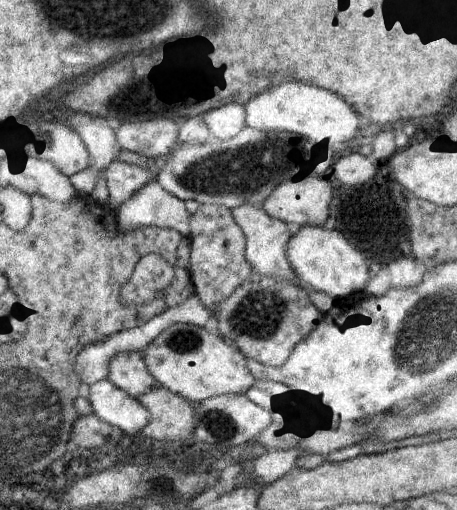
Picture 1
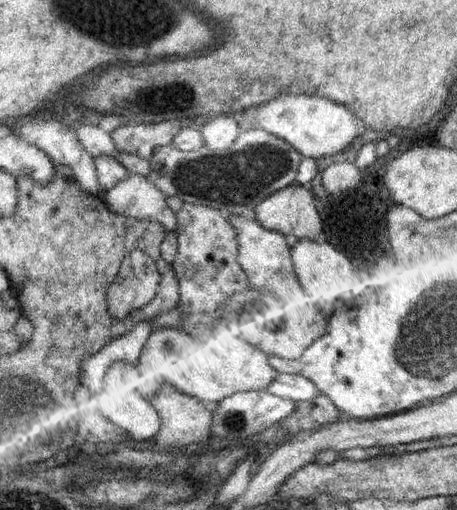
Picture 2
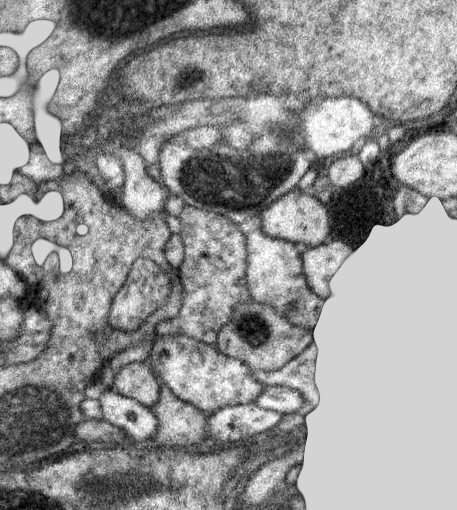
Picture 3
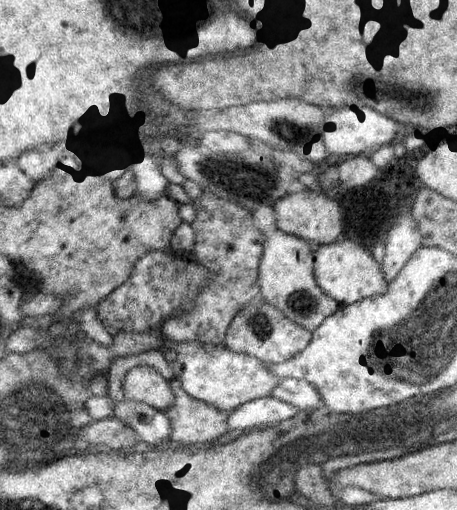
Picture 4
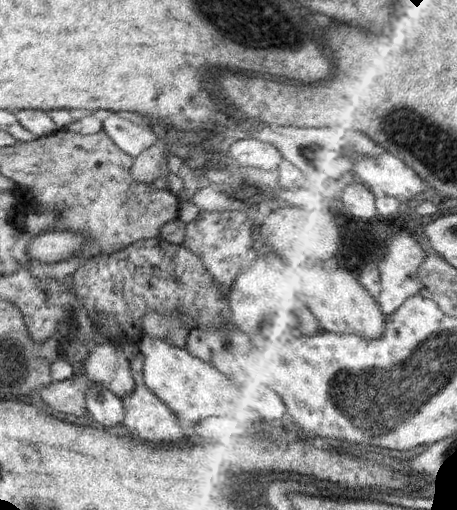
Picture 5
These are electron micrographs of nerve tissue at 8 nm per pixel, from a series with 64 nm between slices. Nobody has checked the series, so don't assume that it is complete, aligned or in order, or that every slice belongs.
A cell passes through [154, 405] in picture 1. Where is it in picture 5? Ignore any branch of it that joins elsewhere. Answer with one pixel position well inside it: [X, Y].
[146, 416]

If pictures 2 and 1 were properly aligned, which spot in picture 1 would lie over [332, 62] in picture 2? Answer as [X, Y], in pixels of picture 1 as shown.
[342, 61]

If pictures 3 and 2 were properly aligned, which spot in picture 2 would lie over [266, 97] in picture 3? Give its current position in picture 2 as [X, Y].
[253, 105]

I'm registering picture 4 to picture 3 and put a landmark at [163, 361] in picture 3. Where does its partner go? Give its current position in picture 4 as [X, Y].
[170, 360]

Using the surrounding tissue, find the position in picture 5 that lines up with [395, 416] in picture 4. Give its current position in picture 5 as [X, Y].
[338, 453]

